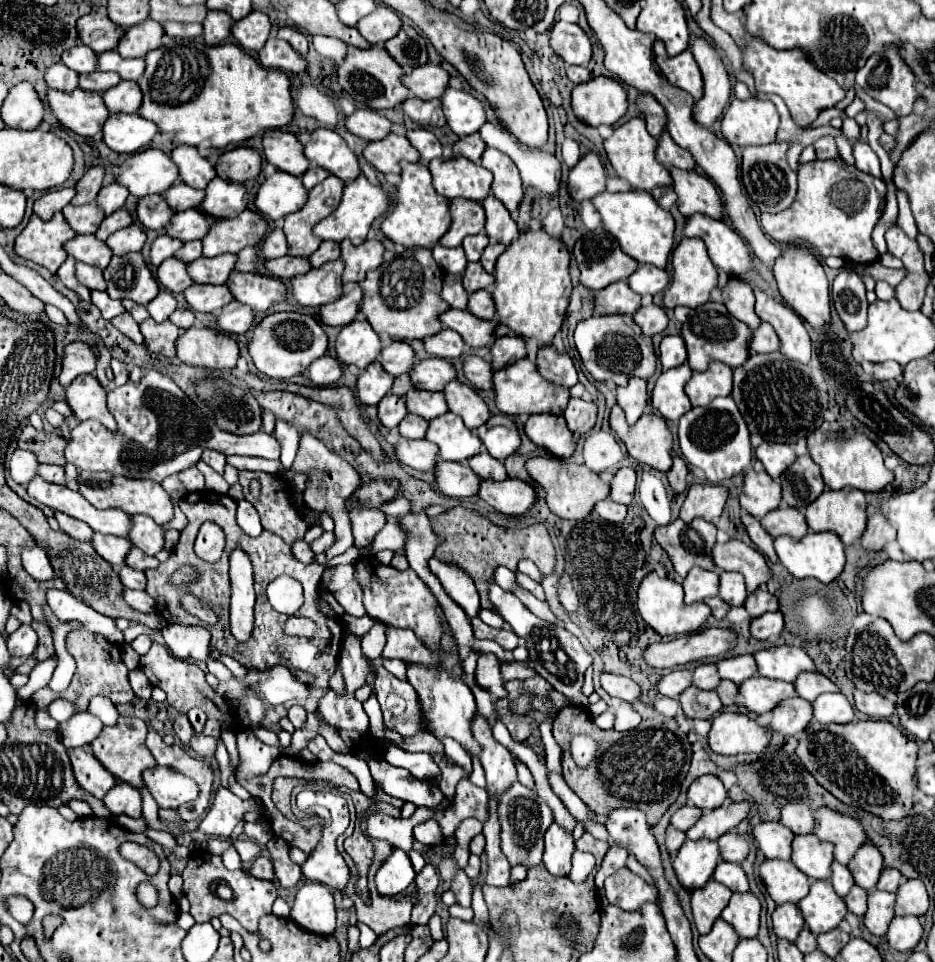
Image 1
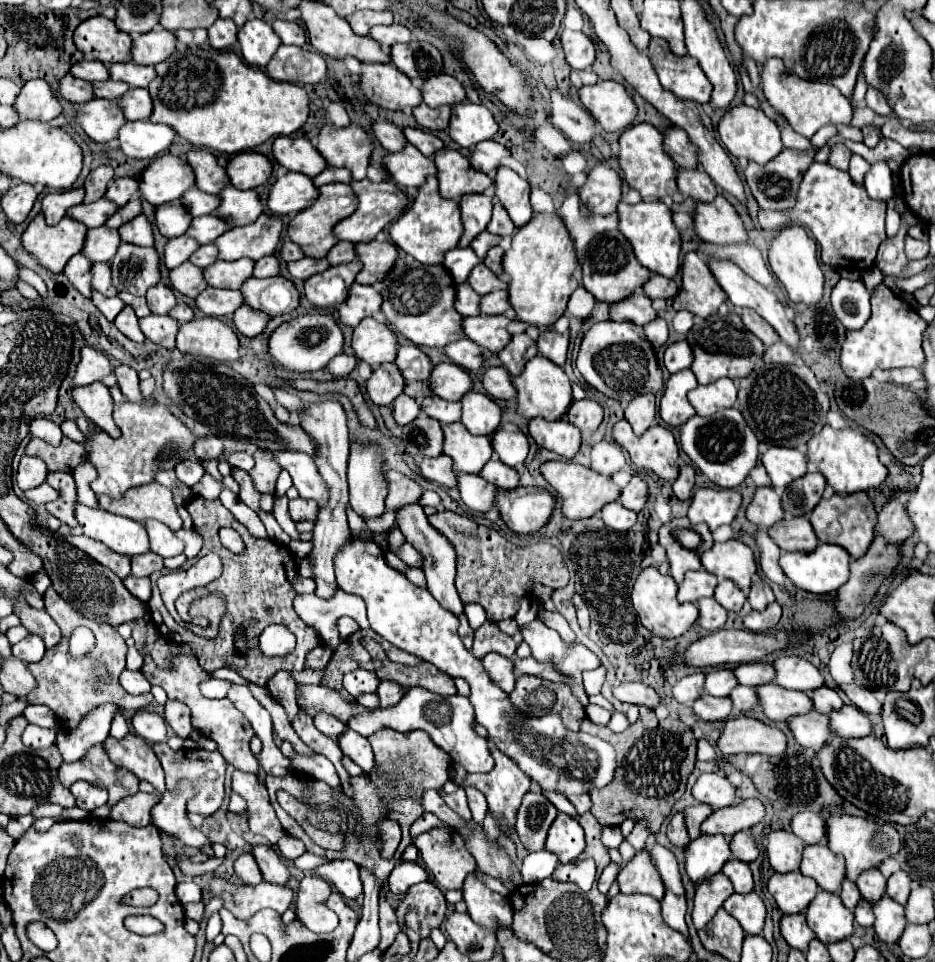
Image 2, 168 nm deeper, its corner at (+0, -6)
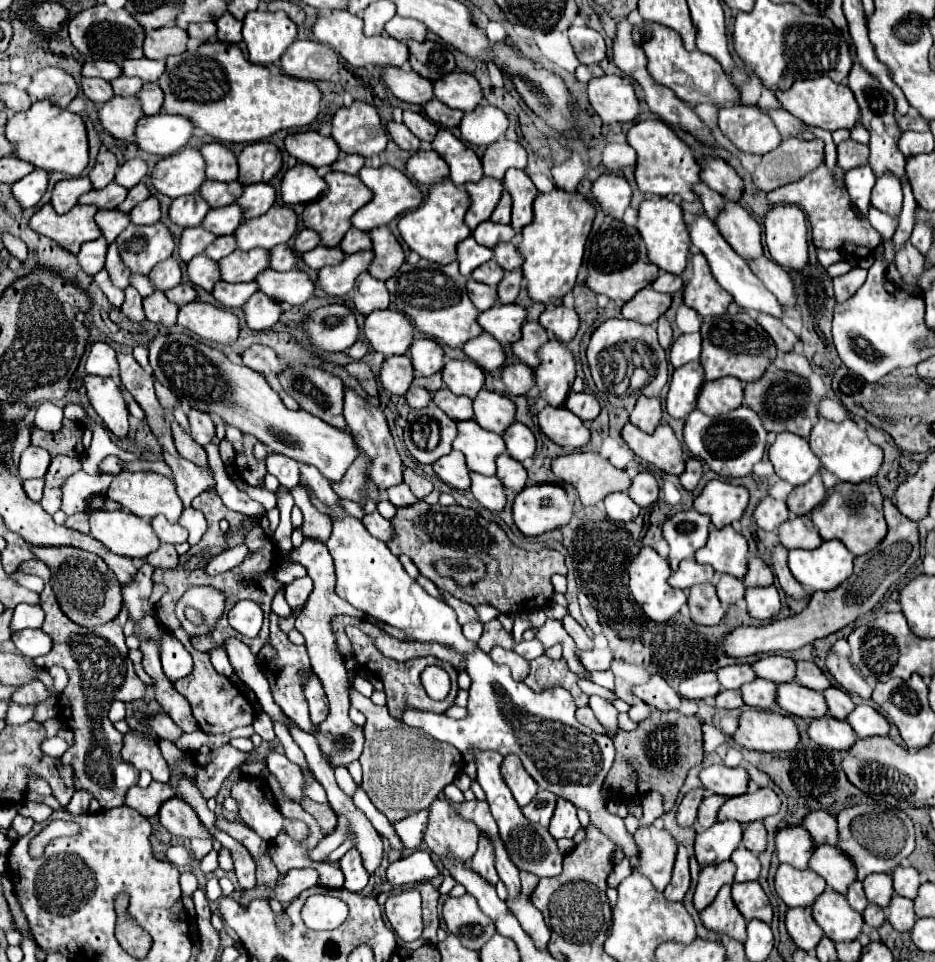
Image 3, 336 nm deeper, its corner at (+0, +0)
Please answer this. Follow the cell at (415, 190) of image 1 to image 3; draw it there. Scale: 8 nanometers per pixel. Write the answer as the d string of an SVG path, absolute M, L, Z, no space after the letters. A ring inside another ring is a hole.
M448 178L432 184L426 200L412 212L406 212L400 222L398 230L402 240L410 246L410 250L418 252L422 258L432 260L436 264L450 264L456 260L456 244L470 236L468 226L464 224L464 214L470 206L470 196L464 188L454 186Z

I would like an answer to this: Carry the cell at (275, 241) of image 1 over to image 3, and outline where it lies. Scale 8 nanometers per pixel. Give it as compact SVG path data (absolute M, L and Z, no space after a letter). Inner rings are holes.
M306 228L302 232L298 232L296 238L294 238L294 250L300 252L300 254L316 248L318 244L320 244L320 238L312 230L306 230Z

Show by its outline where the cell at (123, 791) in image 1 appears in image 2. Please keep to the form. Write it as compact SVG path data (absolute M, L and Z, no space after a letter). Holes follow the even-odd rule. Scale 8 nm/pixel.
M138 792L134 796L128 796L128 798L120 800L112 808L110 818L112 820L124 820L130 826L148 826L152 822L150 810L158 800L160 800L160 794Z

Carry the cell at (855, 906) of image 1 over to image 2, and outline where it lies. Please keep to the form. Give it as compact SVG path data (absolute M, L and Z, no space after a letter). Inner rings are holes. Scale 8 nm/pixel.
M862 900L862 902L856 906L854 916L856 916L856 922L858 922L860 926L872 926L872 924L874 924L874 912L872 912L872 906L870 906L866 900Z

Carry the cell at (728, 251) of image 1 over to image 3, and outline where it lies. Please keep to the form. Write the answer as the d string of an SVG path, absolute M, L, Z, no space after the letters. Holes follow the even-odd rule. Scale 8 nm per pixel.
M760 256L760 258L750 260L750 270L764 282L764 286L778 298L778 302L782 306L794 306L796 304L792 280L782 266L778 266L776 262L772 262L766 256Z

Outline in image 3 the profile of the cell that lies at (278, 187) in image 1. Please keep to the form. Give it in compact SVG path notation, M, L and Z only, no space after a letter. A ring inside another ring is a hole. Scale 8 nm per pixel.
M296 164L284 172L280 190L286 204L306 204L316 200L326 190L326 182L316 174L316 168L308 164Z

